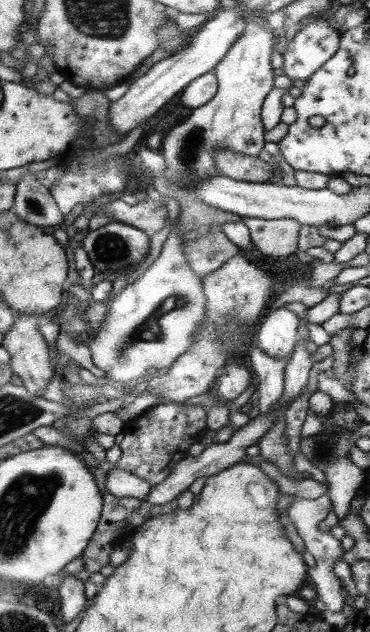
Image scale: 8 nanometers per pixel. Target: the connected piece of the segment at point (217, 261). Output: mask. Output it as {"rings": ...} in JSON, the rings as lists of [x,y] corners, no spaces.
{"rings":[[[220,225],[213,226],[208,234],[181,243],[183,254],[192,271],[202,277],[222,267],[228,259],[238,255],[240,249],[223,233]]]}

